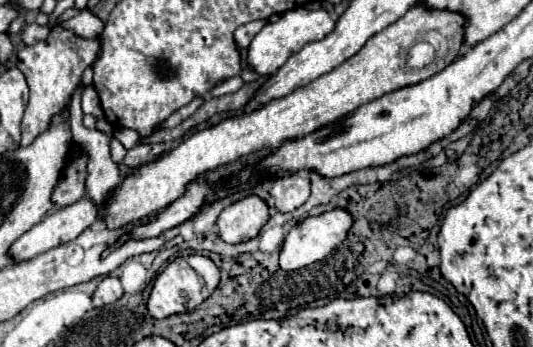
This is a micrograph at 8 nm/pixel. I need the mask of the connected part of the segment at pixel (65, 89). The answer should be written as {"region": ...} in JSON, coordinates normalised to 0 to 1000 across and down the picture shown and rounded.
{"region":[[[105,72],[94,84],[83,118],[71,118],[68,130],[34,147],[30,193],[45,210],[56,251],[56,285],[41,343],[41,406],[38,406],[41,424],[56,418],[79,378],[86,378],[94,360],[94,337],[128,303],[143,245],[150,239],[158,199],[176,182],[184,141],[188,141],[184,112],[154,112],[135,84]]]}

